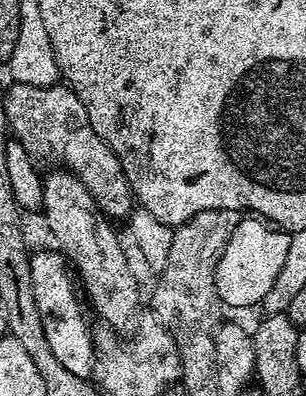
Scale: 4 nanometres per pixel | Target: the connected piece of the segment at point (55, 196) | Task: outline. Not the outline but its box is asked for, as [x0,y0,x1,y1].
[40,169,139,327]

